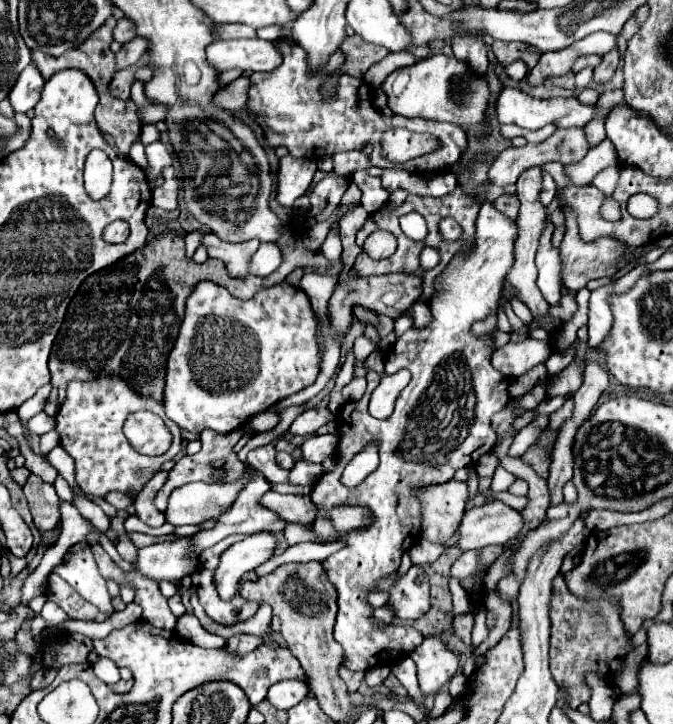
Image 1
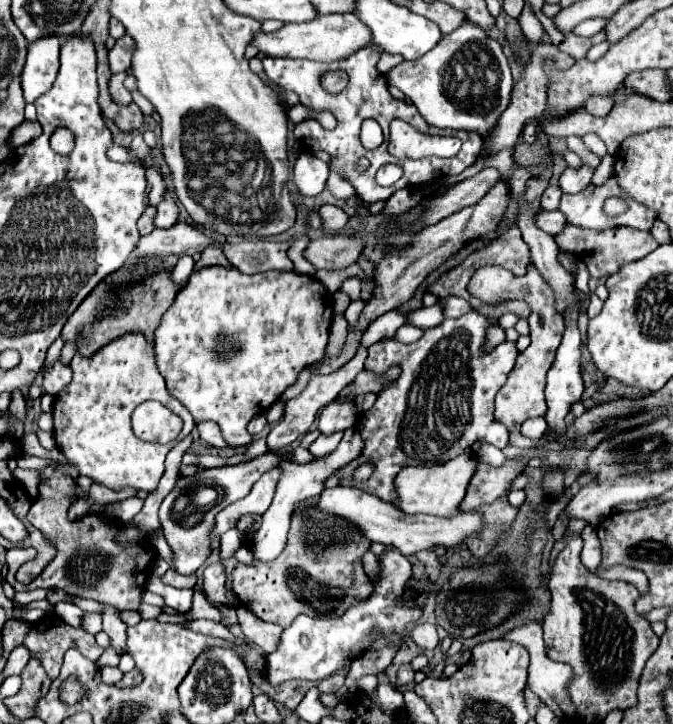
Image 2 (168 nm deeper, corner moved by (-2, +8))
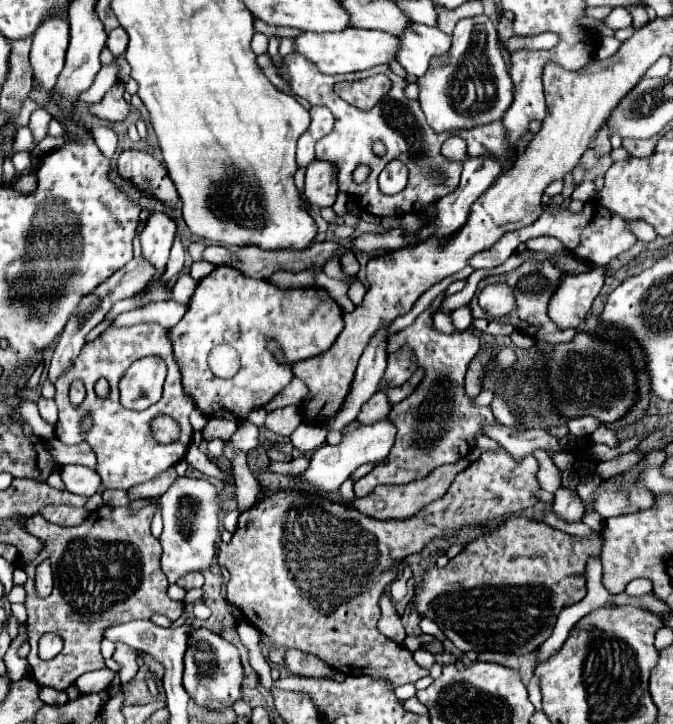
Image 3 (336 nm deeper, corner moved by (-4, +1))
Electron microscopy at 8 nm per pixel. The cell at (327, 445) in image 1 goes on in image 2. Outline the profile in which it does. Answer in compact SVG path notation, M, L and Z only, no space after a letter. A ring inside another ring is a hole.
M333 400L325 406L323 414L319 416L319 432L323 436L329 436L343 428L351 428L357 422L357 418L359 418L359 412L355 404Z

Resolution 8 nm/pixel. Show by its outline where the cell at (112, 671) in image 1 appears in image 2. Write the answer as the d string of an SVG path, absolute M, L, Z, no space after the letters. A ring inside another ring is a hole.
M103 666L101 668L101 676L103 676L103 680L105 682L109 682L109 684L117 684L119 680L121 680L121 670L119 668L115 668L115 666Z

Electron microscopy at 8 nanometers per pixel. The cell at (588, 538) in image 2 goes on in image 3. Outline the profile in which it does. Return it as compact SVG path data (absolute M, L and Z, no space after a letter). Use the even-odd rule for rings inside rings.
M637 578L633 579L629 585L627 585L627 589L625 589L625 593L629 593L629 595L633 597L639 597L642 595L651 592L652 583L649 579L646 578Z

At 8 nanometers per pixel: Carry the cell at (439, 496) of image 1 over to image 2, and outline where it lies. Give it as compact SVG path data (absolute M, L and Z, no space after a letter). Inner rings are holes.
M461 454L461 458L449 460L445 466L405 466L397 478L397 508L405 514L433 514L433 516L453 516L459 512L459 506L463 504L469 480L475 472L475 460L467 454Z

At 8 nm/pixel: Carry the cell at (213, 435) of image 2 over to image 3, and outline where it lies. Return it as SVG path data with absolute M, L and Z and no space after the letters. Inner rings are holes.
M211 417L209 423L207 423L205 429L203 429L203 437L205 437L205 439L209 439L209 437L221 437L223 441L227 442L235 431L237 431L237 421Z

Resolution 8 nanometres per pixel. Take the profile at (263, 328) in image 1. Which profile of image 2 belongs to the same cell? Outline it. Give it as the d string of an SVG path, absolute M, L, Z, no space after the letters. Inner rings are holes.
M201 268L195 270L189 282L179 290L175 304L165 312L165 318L157 328L157 368L165 378L167 392L193 414L197 424L205 420L217 422L229 446L245 446L253 440L245 430L247 422L253 416L267 412L267 408L297 382L303 368L323 358L331 318L333 294L329 294L313 276L279 270L247 276L235 268Z

